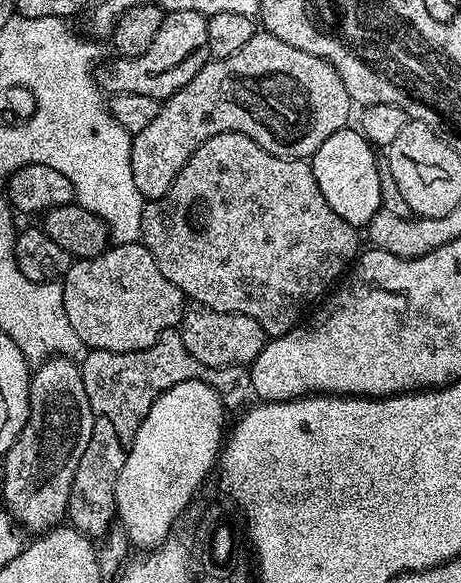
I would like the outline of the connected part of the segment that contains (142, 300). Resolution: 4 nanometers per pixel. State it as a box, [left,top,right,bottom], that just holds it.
[61,240,185,352]

